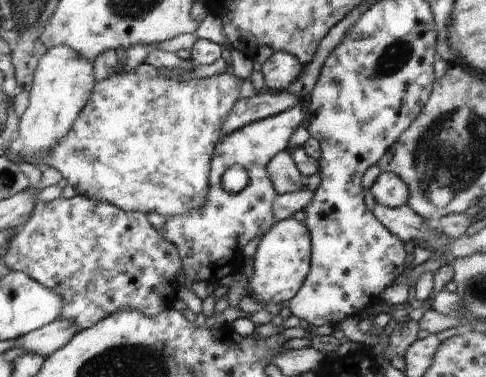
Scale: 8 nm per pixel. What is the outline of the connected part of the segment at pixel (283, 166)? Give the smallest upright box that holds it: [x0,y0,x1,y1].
[270,152,306,194]

